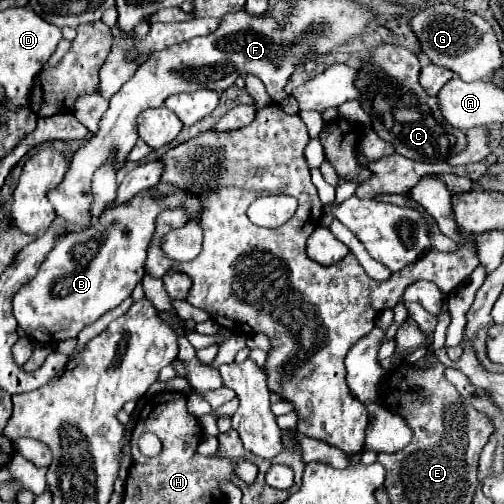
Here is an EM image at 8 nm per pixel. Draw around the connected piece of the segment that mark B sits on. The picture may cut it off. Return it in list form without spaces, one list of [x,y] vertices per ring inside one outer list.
[[[158,183],[156,187],[144,189],[128,201],[120,203],[114,199],[104,207],[102,215],[96,221],[92,221],[88,227],[60,235],[54,243],[54,249],[48,253],[48,257],[40,265],[38,275],[32,281],[28,281],[26,285],[22,285],[20,291],[14,295],[12,311],[14,311],[18,325],[24,329],[24,333],[30,339],[34,339],[36,343],[58,343],[58,341],[76,337],[86,325],[92,325],[106,311],[114,309],[126,297],[130,297],[136,283],[142,281],[146,253],[148,253],[150,241],[156,231],[156,227],[154,227],[156,217],[164,209],[184,209],[188,215],[188,223],[182,229],[176,229],[168,237],[164,237],[164,241],[162,241],[164,253],[174,261],[192,261],[202,249],[202,247],[198,247],[202,243],[202,227],[198,223],[200,213],[202,213],[202,203],[194,193],[190,193],[188,189],[182,189],[178,185],[172,185],[172,183]]]

